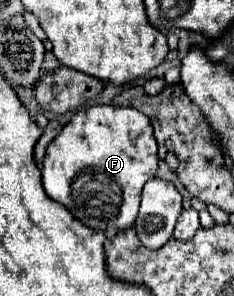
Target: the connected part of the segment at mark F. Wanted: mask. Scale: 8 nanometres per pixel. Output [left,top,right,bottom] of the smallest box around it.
[42,105,158,229]

